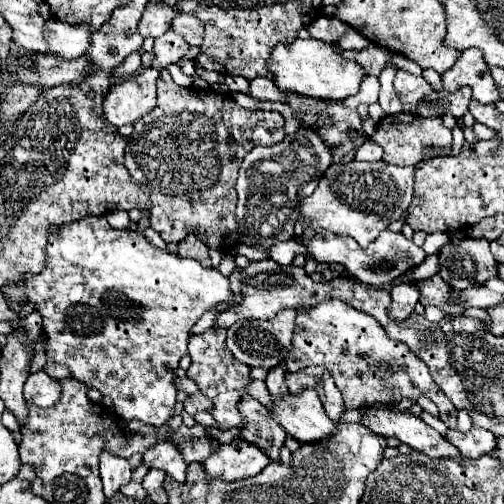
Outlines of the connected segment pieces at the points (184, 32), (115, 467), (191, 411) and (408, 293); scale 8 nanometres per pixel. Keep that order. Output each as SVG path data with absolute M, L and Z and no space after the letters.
M179 14L175 20L173 20L173 30L177 30L181 36L185 36L189 40L191 46L199 46L201 44L201 38L203 38L203 24L199 22L199 18L191 16L191 14Z
M103 450L99 454L101 460L101 480L103 480L103 492L107 498L111 498L113 494L119 492L121 484L129 482L131 476L131 466L125 458L115 456L109 450Z
M193 394L193 396L187 396L185 400L185 412L189 416L197 416L197 412L211 412L213 410L213 404L203 396L203 394Z
M397 284L391 288L391 318L405 320L415 310L415 304L419 302L419 288L415 284Z

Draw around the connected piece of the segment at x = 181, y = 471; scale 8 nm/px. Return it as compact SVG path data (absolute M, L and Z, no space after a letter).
M171 440L167 442L157 442L153 448L149 448L145 454L143 454L143 462L149 466L149 468L157 468L157 470L163 470L167 476L171 476L173 480L177 482L183 482L185 480L185 470L187 470L187 464L183 460L183 454L179 450L179 446Z

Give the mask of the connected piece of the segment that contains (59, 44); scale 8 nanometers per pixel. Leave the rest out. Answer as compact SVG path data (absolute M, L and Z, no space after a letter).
M51 18L47 22L45 40L49 40L49 48L53 48L51 54L63 56L63 58L81 56L81 54L85 54L85 48L91 46L91 26L89 24L65 24L65 22L59 22L59 20Z

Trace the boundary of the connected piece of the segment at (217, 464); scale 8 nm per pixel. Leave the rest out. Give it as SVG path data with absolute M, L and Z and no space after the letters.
M239 438L231 444L223 444L223 448L213 452L213 456L203 462L203 466L205 472L213 476L221 476L225 480L241 480L257 476L271 462L273 460L269 460L265 450Z

